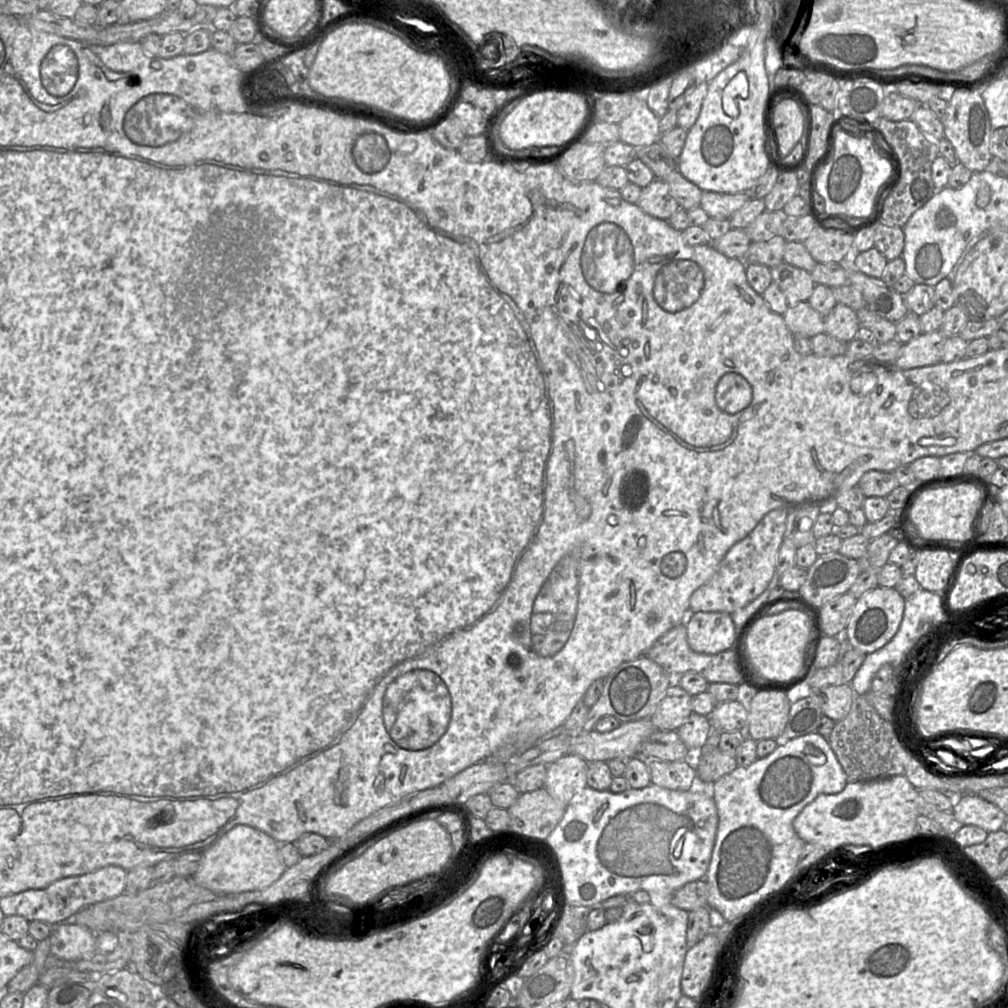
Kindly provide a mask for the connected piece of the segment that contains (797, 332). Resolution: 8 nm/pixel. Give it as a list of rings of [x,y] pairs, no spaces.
[[[808,301],[789,306],[782,316],[794,336],[811,339],[815,335],[825,332],[825,316],[812,308]]]

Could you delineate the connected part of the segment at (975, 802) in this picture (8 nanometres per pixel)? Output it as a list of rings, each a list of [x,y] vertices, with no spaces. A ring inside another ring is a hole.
[[[977,794],[957,796],[953,815],[963,825],[975,825],[988,833],[1002,829],[1007,815],[995,804]]]

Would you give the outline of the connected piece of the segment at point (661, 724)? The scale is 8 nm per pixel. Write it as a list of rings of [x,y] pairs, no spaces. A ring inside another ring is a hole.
[[[674,682],[650,720],[659,731],[677,731],[692,714],[692,696]]]

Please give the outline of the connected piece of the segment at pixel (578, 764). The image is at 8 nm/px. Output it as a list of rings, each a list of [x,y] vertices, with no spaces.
[[[568,754],[547,766],[544,788],[562,807],[587,786],[588,762]]]

